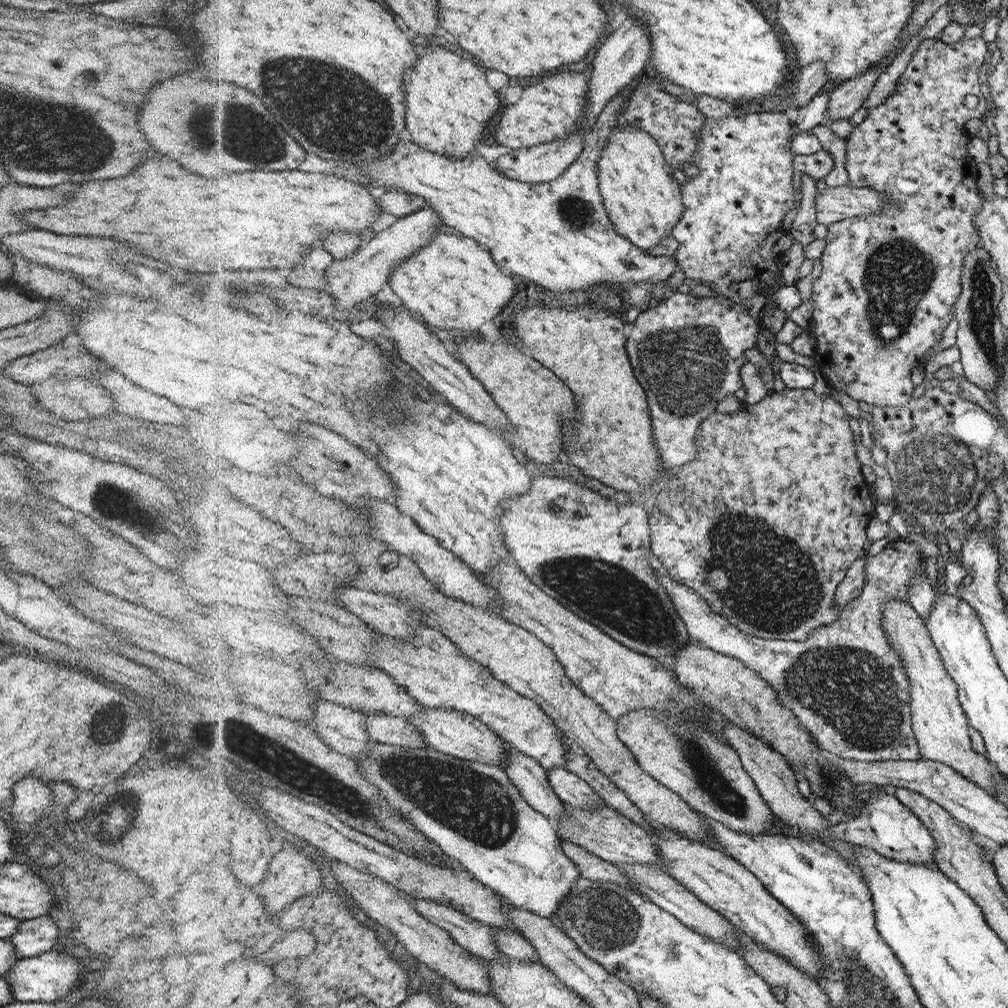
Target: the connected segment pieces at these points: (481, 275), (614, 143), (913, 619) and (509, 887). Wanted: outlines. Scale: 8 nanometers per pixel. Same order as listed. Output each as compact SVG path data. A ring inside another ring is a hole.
M445 233L439 234L428 246L395 268L390 284L407 309L419 312L430 326L448 329L451 333L454 328L479 332L482 324L494 320L518 290L514 280L506 276L501 267L498 268L489 248L462 234L457 236Z
M629 124L615 126L601 150L597 171L599 187L607 212L616 229L638 248L654 248L662 238L673 234L683 218L685 206L681 187L672 175L660 145L650 133Z
M889 600L883 610L883 629L898 653L911 682L913 731L920 745L922 759L950 765L958 774L974 781L980 788L995 790L996 767L986 754L973 748L969 717L961 707L955 680L945 668L939 650L931 639L924 620L906 600Z
M373 741L373 748L369 756L356 758L365 772L365 775L375 783L378 783L380 788L383 788L383 795L397 808L400 809L410 820L411 826L416 825L421 831L424 831L428 836L432 837L432 842L440 844L442 850L450 856L450 859L460 862L463 865L463 870L468 872L476 882L485 884L493 891L501 894L506 902L514 907L528 910L542 918L552 919L556 917L558 906L565 902L565 898L571 894L571 890L575 887L580 876L580 870L570 858L566 857L562 850L561 840L558 837L558 832L553 822L547 818L544 813L538 812L527 801L520 789L513 783L510 776L506 774L502 767L492 766L485 762L474 762L472 760L462 760L457 756L452 756L444 752L440 752L432 747L427 748L404 748L403 746L394 746L393 744L384 744Z

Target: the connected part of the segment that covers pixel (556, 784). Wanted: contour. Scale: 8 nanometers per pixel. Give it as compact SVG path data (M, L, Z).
M566 768L547 769L549 783L555 793L567 804L575 808L597 808L603 798L582 777Z

